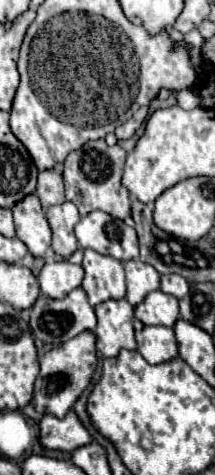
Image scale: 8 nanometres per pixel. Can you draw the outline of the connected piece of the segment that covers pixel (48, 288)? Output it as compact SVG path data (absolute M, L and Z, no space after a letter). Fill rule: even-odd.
M53 261L45 263L41 273L39 273L39 285L41 285L41 295L49 299L61 299L69 291L81 285L83 281L83 269L81 265L73 265L67 261Z

